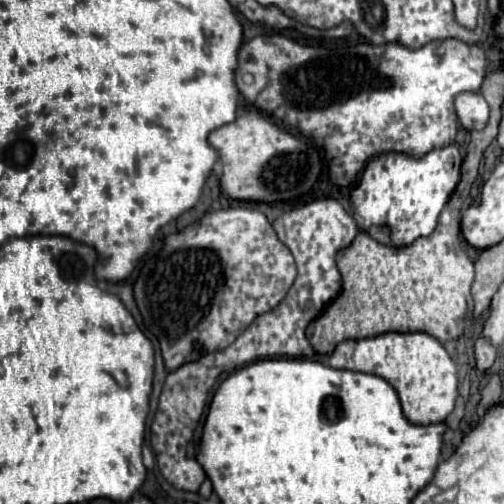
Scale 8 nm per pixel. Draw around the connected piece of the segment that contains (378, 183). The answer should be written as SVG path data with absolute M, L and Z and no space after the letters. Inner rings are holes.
M459 143L431 149L421 159L407 153L379 153L363 169L359 183L351 187L353 217L361 229L389 225L391 241L399 247L411 245L419 237L433 233L437 217L461 179L463 155Z

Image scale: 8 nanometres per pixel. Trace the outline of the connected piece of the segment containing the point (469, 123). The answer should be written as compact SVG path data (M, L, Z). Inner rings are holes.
M461 93L455 99L459 123L467 129L483 129L489 123L489 105L481 93Z

